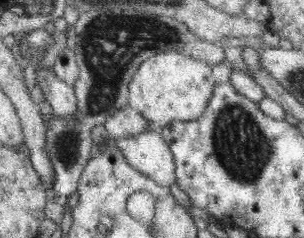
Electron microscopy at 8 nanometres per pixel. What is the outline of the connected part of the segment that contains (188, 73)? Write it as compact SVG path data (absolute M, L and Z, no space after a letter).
M176 50L158 53L137 66L127 84L127 105L156 128L176 120L196 120L216 86L212 67Z

